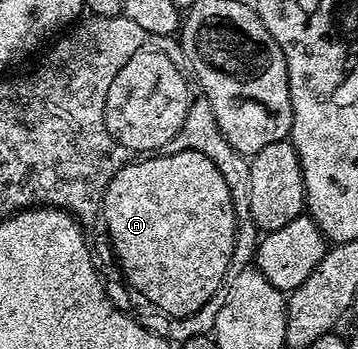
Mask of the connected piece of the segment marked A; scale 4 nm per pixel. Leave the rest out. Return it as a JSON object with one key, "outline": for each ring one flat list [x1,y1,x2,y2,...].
{"outline":[[186,149,183,152,164,153,156,157,143,158,140,161,123,165,110,180,109,187,103,196,103,211,101,214,103,224,105,223,113,251,119,261,126,281,147,301,157,307,161,312,167,314,168,318,187,317,201,309,213,294,220,292,224,286,228,269,232,266,232,253,235,246,236,227,238,221,235,215,235,208,232,203,232,196,229,194,229,187,225,177,217,169,208,156,201,152]]}

